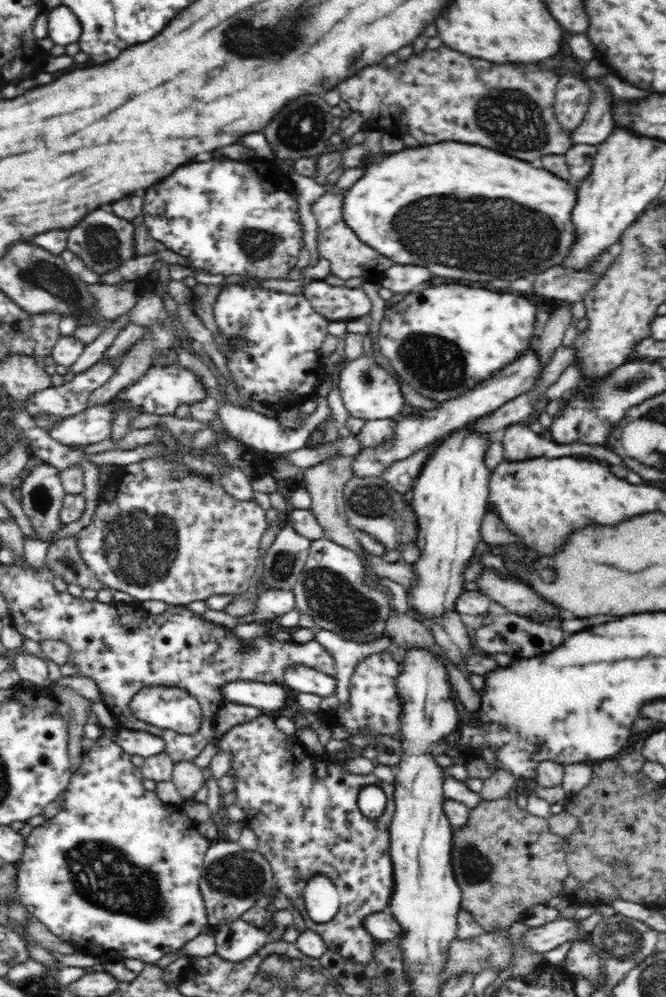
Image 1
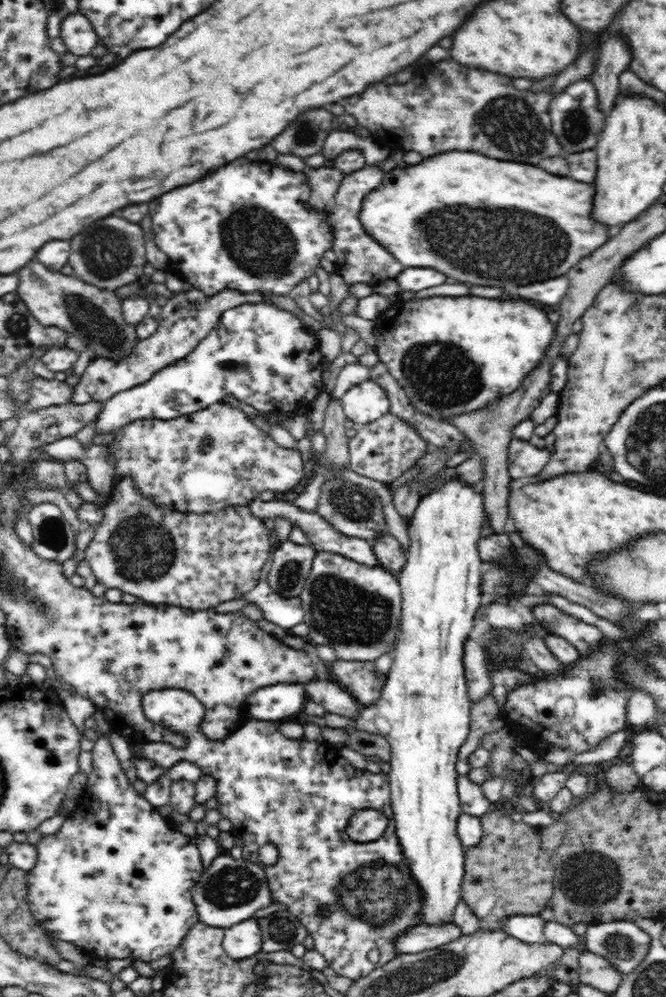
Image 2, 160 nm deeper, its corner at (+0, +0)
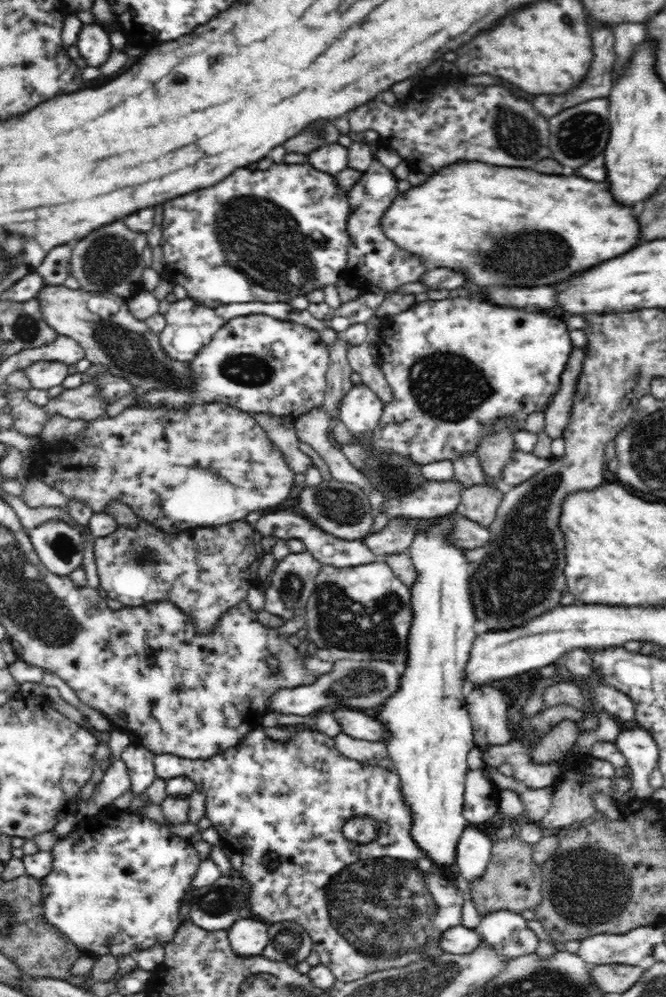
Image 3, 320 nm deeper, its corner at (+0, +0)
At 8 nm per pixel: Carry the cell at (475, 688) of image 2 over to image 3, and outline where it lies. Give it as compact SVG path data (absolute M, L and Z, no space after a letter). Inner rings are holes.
M495 683L471 689L466 697L466 708L473 726L475 746L504 746L511 741L506 712L510 708L506 694L498 692Z

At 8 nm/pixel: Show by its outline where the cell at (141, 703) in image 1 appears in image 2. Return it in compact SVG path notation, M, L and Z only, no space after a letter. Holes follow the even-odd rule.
M179 689L156 690L146 694L142 698L142 709L144 715L148 719L152 719L154 723L164 725L168 729L178 731L188 737L185 747L176 748L172 744L166 742L138 742L134 745L138 746L141 751L139 756L153 760L158 766L161 766L166 771L172 764L187 760L194 762L195 765L203 772L209 774L216 781L215 797L218 804L215 809L221 814L221 818L228 818L232 823L232 828L229 830L234 838L242 840L243 858L248 862L259 864L258 849L264 844L274 844L278 847L278 862L274 866L263 866L264 874L270 887L270 895L272 901L278 904L284 904L288 911L298 918L298 921L307 929L308 935L314 939L316 950L328 962L328 967L338 976L346 977L352 981L357 981L359 978L368 976L374 970L385 966L388 962L395 960L400 954L397 952L394 940L397 940L404 932L409 929L419 926L421 922L416 922L416 910L420 910L420 890L416 890L416 882L412 882L412 873L408 874L408 866L404 866L404 858L400 858L400 841L396 838L396 821L392 812L390 800L390 785L389 778L386 773L372 773L372 770L356 769L344 757L340 756L338 746L332 742L324 740L324 742L310 741L308 739L291 739L286 738L280 731L279 725L275 721L262 721L252 718L242 725L238 730L235 730L232 735L229 735L226 740L221 742L212 741L206 738L200 730L200 723L205 715L204 705L194 697L190 692ZM359 810L378 810L388 817L388 826L384 830L382 838L372 842L354 842L346 832L350 817Z

